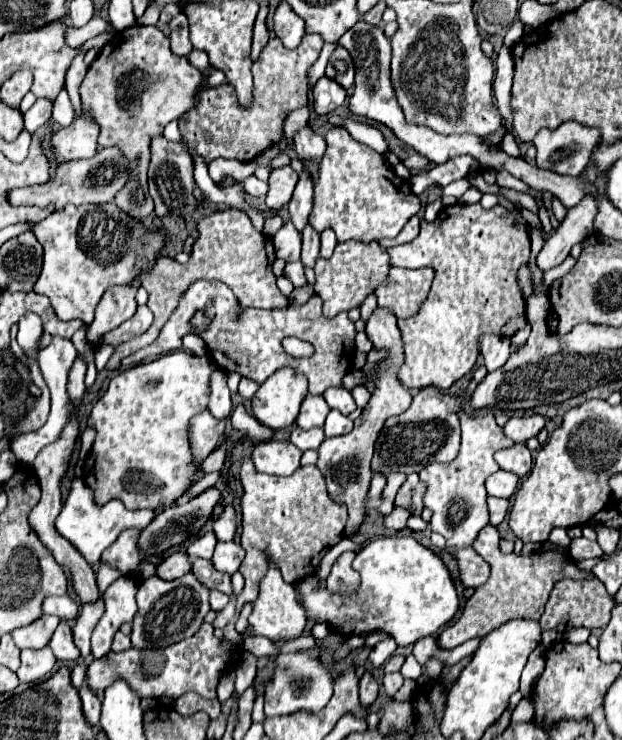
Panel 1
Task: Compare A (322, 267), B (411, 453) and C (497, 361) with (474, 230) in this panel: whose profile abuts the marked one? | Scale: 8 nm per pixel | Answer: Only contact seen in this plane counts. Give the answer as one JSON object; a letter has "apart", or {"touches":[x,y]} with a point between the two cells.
{"A":{"touches":[388,257]},"B":{"touches":[434,387]},"C":{"touches":[489,333]}}

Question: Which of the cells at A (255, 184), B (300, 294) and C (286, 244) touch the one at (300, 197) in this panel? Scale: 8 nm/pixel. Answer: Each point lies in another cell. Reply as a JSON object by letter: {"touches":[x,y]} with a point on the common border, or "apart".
{"A":"apart","B":"apart","C":{"touches":[294,226]}}

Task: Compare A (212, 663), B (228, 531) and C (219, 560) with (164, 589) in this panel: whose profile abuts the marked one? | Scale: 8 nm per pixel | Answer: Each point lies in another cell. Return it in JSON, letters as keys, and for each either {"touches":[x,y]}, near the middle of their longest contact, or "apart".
{"A":{"touches":[170,644]},"B":"apart","C":"apart"}

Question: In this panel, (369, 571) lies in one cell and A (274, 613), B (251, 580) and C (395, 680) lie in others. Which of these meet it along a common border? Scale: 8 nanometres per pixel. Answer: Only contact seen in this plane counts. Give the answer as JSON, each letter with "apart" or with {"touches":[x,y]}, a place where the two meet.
{"A":{"touches":[298,602]},"B":{"touches":[304,577]},"C":"apart"}

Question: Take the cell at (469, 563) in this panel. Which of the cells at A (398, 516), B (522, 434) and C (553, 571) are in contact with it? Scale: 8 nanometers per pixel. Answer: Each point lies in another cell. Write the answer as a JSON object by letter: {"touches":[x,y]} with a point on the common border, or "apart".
{"A":"apart","B":"apart","C":{"touches":[486,561]}}

